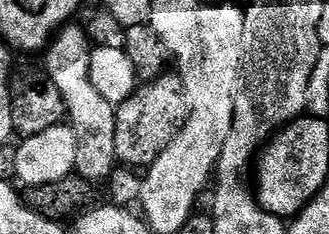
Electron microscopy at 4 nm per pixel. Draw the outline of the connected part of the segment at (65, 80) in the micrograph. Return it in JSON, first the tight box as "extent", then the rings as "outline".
{"extent":[43,23,118,183],"outline":[[[70,23],[60,30],[44,50],[43,72],[59,87],[59,95],[65,100],[68,124],[75,131],[75,173],[76,176],[94,183],[110,178],[118,164],[115,155],[115,119],[117,110],[91,83],[89,74],[90,36],[77,23]]]}

